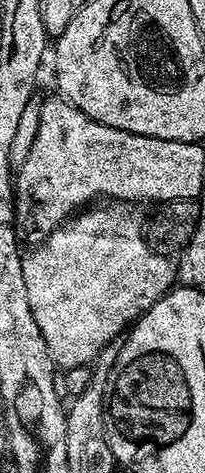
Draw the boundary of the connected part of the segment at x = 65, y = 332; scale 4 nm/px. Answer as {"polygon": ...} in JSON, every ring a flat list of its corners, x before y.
{"polygon":[[119,201,89,206,54,229,33,246,36,248,32,252,24,255,22,277,26,277,30,313,34,313,34,321,38,321,38,329,42,329,42,337,46,337,46,349,50,349,52,362,57,368,91,364,98,352,117,338,120,330,123,332,135,323,177,282,177,264,175,267,169,256,150,250,144,240,144,219,136,211,139,210,133,204]]}

